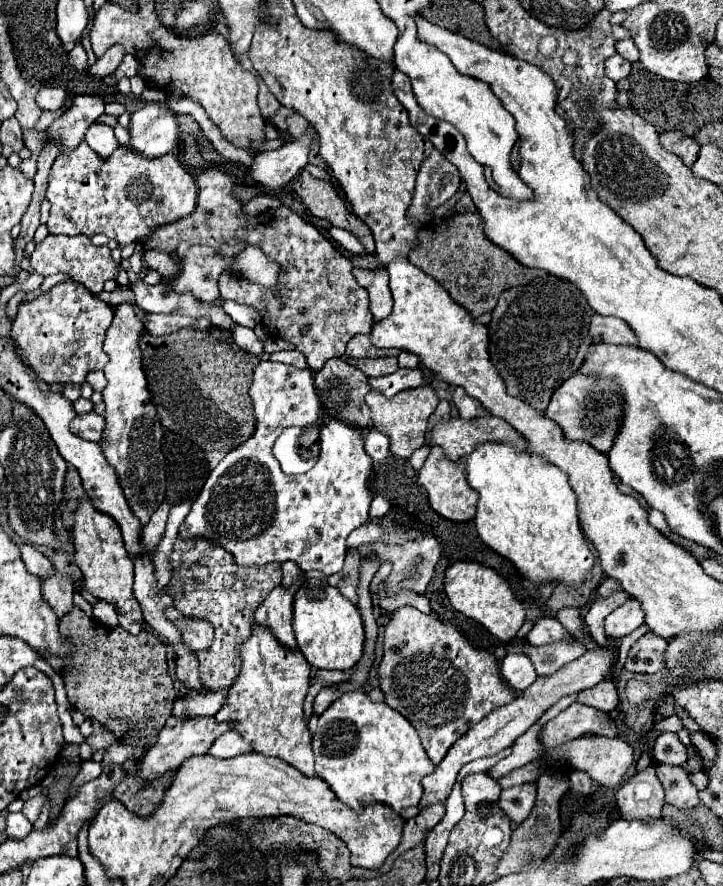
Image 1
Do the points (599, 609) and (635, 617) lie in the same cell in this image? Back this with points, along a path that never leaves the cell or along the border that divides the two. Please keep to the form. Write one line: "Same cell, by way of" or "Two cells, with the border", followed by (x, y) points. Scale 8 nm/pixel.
Two cells, with the border (609, 641), (604, 632), (605, 619), (608, 617), (608, 614), (611, 614), (622, 604), (625, 604), (631, 597)

